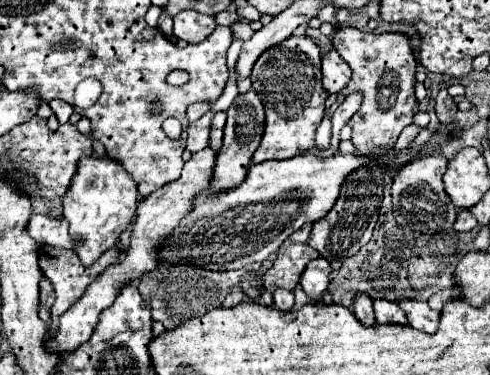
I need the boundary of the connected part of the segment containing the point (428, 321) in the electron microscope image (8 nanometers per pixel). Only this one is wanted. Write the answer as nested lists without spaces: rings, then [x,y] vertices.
[[[403,299],[399,301],[399,307],[405,311],[409,317],[409,325],[425,331],[425,333],[435,333],[439,325],[439,311],[433,311],[425,301],[417,299]]]

